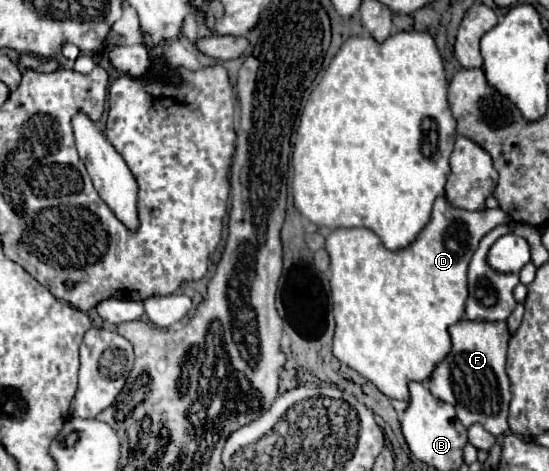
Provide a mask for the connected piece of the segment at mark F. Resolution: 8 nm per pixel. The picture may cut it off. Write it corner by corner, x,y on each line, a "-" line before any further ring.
461,319
453,327
449,327
453,349
451,353
435,367
427,387
441,401
453,405
457,409
457,417
465,427
473,423
483,425
491,435
503,435
509,415
509,377
505,373
505,355
509,343
507,323
473,323

